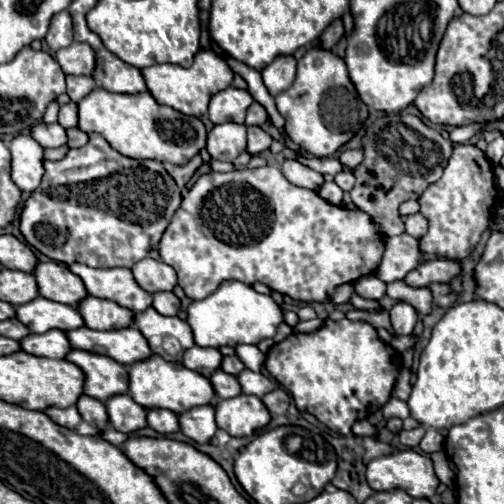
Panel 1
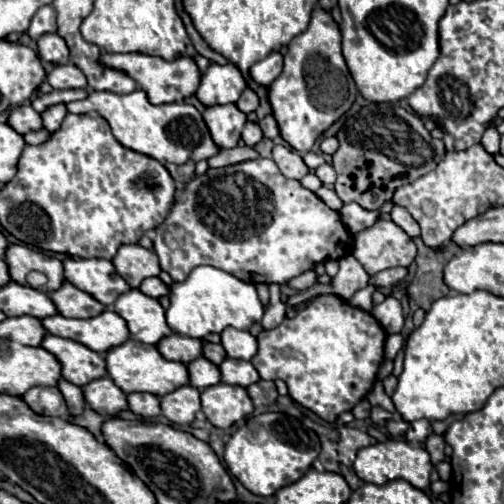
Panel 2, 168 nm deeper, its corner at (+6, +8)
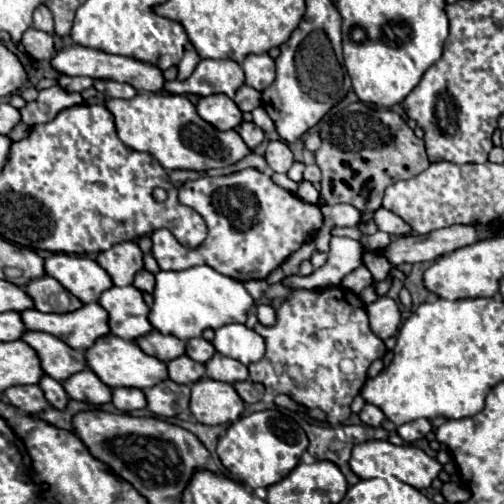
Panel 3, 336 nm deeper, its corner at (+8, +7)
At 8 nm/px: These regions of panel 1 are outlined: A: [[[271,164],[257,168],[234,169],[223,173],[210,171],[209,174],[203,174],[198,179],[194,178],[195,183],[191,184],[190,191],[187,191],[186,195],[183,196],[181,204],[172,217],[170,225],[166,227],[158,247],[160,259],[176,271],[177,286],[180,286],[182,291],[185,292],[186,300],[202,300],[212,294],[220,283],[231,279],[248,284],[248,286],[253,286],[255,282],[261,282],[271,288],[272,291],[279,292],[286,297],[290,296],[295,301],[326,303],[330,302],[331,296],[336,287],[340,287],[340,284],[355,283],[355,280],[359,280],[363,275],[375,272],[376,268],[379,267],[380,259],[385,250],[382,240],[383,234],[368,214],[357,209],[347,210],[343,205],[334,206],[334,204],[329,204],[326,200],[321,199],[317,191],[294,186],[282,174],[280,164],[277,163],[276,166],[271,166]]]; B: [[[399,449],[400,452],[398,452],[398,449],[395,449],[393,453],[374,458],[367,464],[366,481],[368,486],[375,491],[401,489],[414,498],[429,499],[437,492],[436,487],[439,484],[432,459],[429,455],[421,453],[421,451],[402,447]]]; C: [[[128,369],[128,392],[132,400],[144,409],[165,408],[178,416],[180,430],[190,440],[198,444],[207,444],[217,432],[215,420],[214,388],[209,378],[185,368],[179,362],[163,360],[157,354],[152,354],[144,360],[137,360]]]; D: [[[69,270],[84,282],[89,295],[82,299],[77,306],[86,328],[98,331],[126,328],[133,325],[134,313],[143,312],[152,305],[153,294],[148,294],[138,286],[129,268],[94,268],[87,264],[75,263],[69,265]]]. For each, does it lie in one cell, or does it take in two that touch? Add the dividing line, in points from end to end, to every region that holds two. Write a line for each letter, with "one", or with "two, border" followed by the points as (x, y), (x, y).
A: one
B: one
C: two, border (212, 404), (196, 405), (177, 414)
D: two, border (89, 296), (93, 295), (95, 297), (111, 299), (127, 307), (133, 313)

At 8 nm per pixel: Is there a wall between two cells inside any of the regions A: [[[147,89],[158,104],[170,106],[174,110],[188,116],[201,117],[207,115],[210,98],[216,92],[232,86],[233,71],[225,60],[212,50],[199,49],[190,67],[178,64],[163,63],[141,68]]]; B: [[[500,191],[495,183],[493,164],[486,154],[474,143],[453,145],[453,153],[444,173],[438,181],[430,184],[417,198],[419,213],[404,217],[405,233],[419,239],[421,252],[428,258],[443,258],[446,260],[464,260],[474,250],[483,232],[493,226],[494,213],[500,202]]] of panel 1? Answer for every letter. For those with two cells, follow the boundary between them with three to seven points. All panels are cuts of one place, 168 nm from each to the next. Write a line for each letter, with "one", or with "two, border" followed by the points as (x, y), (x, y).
A: one
B: two, border (418, 213), (428, 224), (427, 231), (420, 239)

